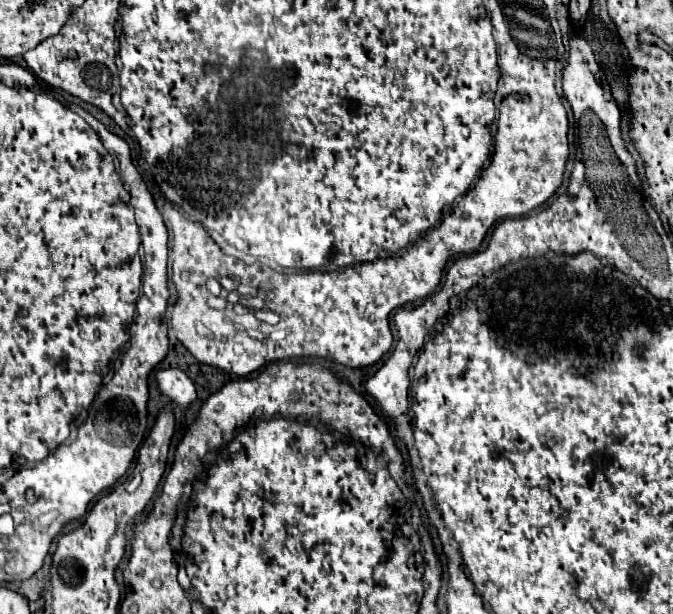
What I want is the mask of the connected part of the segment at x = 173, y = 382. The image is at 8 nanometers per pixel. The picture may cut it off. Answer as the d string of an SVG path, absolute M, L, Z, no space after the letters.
M168 368L168 370L160 370L156 374L160 392L166 394L172 404L178 404L180 408L186 408L192 400L196 400L196 388L192 384L192 380L178 368Z

